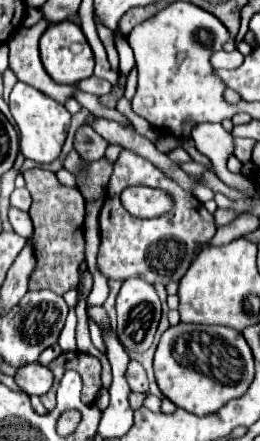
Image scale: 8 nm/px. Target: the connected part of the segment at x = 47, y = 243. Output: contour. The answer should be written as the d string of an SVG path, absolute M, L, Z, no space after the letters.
M32 168L22 172L26 188L32 194L30 218L34 222L34 248L38 256L38 268L30 276L30 290L52 290L64 296L68 290L74 290L80 280L80 264L84 258L84 216L86 202L76 186L64 186L58 182L56 174L44 168Z

